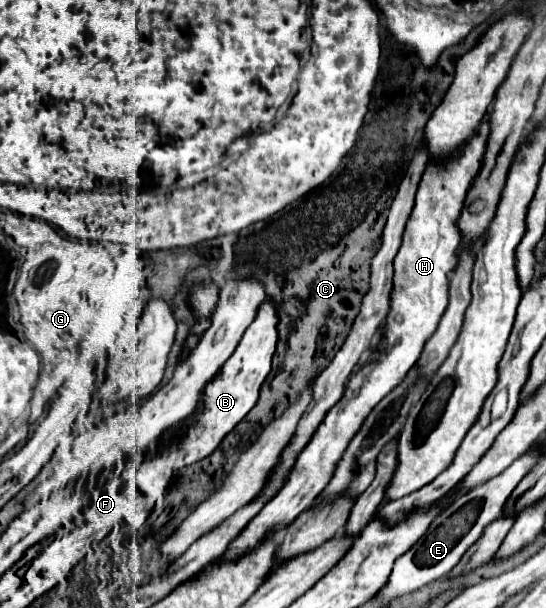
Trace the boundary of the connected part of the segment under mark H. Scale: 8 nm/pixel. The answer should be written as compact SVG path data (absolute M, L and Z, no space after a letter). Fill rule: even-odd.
M484 117L478 133L466 143L458 157L450 159L448 163L430 163L426 167L416 193L416 205L406 223L402 247L394 259L394 289L390 295L390 313L386 317L378 347L374 347L374 351L370 351L370 355L354 371L354 375L350 375L342 399L326 413L312 441L306 445L306 451L300 453L298 463L292 467L284 487L246 525L240 537L232 541L232 545L220 559L238 559L246 555L262 541L268 531L282 529L314 503L320 491L324 491L324 487L334 477L338 459L344 455L350 439L358 433L374 405L378 405L382 397L386 397L398 383L402 383L410 367L420 357L426 339L430 339L430 335L436 331L438 321L448 305L448 275L456 267L456 249L460 245L456 219L460 217L466 191L470 189L470 183L480 169L478 163L482 161L486 137L488 117ZM244 545L250 547L244 549Z

